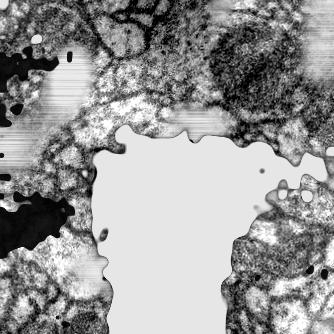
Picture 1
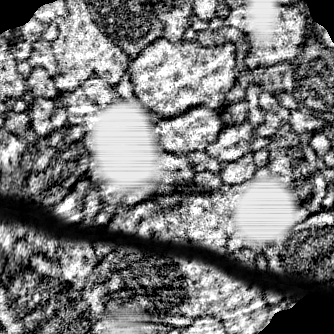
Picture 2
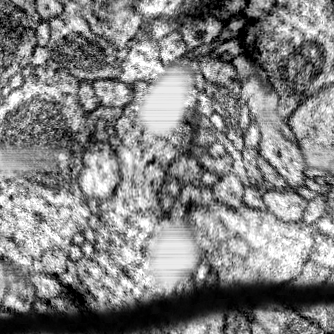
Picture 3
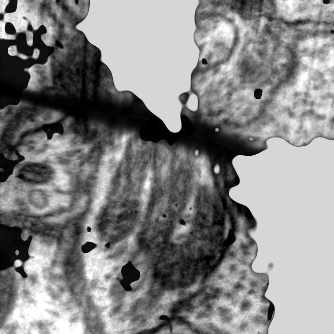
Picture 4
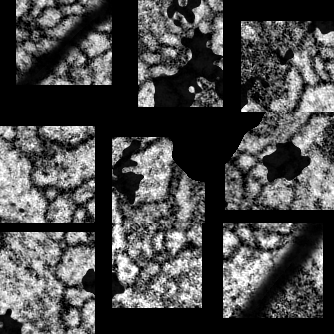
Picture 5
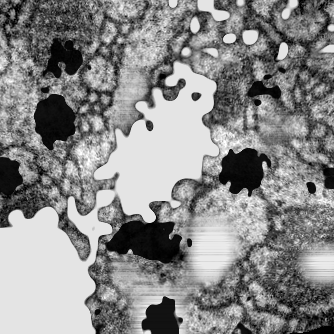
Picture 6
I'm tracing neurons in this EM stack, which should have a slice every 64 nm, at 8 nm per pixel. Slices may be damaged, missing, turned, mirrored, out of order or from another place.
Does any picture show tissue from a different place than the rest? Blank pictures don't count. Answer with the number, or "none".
4

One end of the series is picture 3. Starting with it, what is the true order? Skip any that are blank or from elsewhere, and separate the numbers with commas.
3, 5, 1, 2, 6

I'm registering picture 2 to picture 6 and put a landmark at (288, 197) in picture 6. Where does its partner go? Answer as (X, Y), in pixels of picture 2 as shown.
(108, 55)

